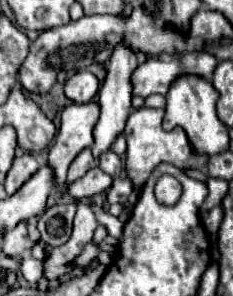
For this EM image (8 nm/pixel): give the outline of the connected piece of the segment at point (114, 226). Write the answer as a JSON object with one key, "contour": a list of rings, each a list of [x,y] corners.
{"contour":[[[92,203],[90,207],[94,211],[98,223],[107,229],[108,235],[115,240],[119,240],[123,233],[124,224],[117,217],[108,214],[97,204]]]}

